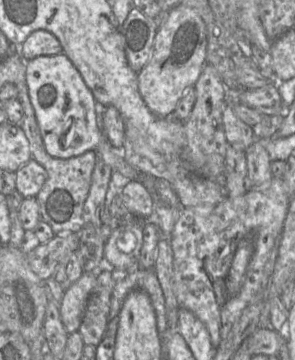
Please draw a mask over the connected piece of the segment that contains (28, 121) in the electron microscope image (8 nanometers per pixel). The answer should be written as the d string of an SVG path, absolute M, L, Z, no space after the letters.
M23 85L23 91L19 92L18 90L17 99L23 108L23 118L19 125L23 128L29 141L32 159L47 172L46 180L35 197L39 205L40 219L51 227L55 235L79 233L83 226L83 206L89 194L97 154L95 151L89 150L82 155L68 159L55 158L49 155L43 143L29 93L25 90L28 90L27 85Z

